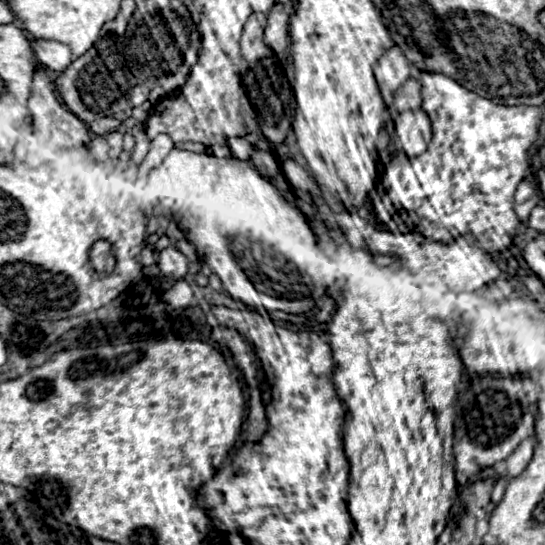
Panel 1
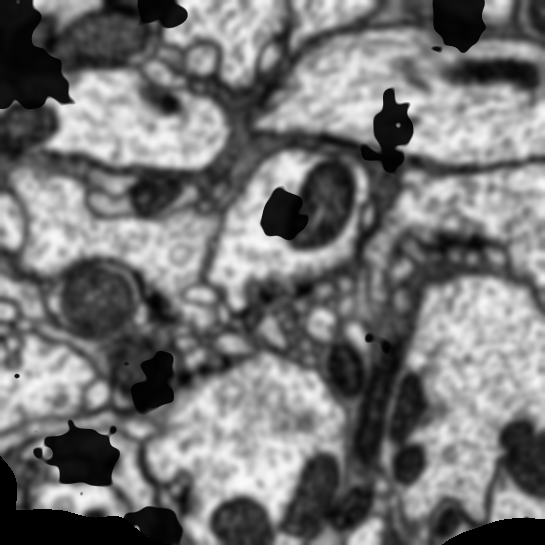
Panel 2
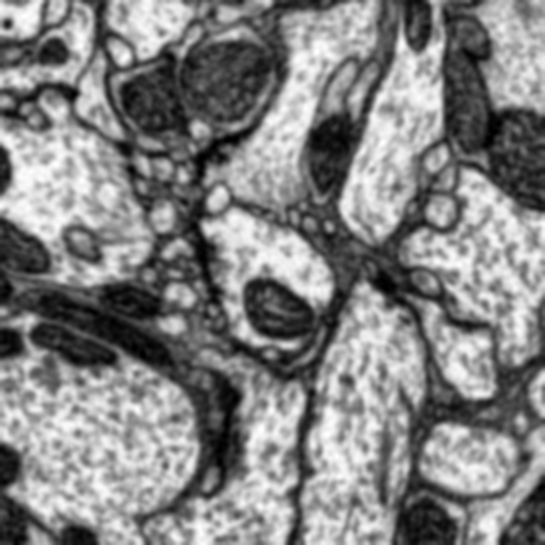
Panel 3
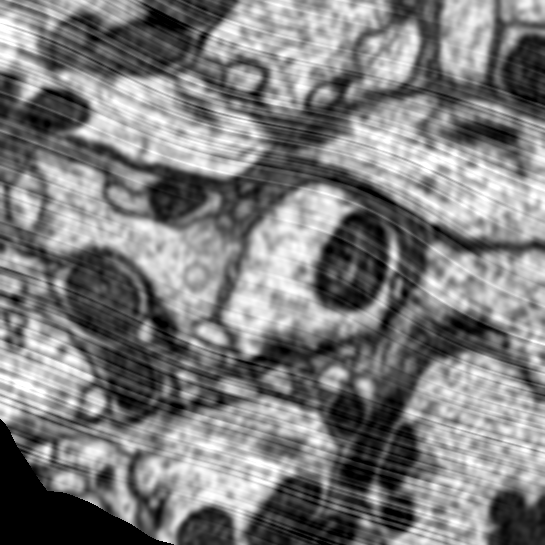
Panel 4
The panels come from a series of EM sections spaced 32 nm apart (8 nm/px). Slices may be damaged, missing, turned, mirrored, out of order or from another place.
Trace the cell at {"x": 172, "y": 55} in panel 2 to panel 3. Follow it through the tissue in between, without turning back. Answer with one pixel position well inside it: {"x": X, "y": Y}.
{"x": 445, "y": 181}

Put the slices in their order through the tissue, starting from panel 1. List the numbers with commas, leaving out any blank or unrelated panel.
1, 3, 4, 2

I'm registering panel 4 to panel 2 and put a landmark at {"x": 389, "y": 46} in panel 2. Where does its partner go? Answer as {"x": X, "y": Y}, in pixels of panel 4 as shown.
{"x": 416, "y": 110}

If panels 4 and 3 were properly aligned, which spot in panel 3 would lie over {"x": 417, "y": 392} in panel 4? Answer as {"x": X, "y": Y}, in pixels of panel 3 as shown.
{"x": 160, "y": 380}

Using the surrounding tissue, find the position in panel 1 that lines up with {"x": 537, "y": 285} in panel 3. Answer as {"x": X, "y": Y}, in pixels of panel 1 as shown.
{"x": 510, "y": 177}

